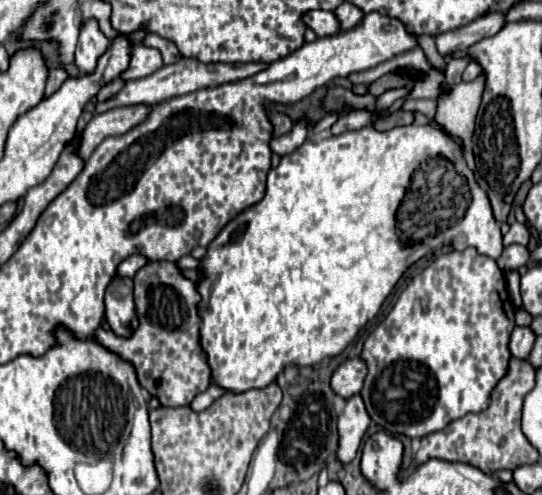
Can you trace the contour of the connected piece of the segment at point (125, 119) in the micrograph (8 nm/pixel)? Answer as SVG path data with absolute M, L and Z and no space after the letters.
M124 106L108 110L104 114L96 114L80 132L76 154L86 162L102 140L126 134L148 116L148 110L148 106Z

